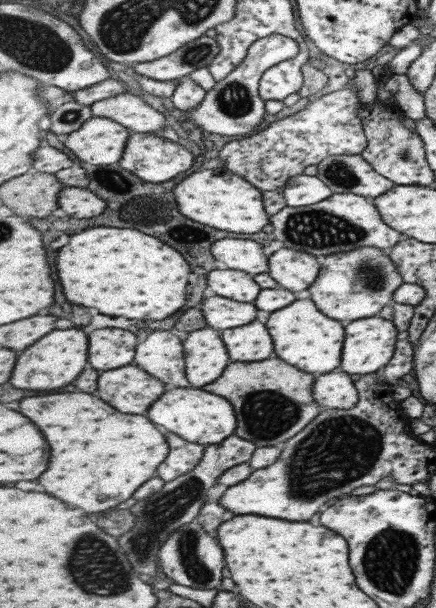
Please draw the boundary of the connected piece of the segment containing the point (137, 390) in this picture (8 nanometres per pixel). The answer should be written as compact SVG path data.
M134 364L104 372L98 388L98 396L110 400L114 408L126 414L148 412L150 404L154 404L164 392L166 384L162 380Z

